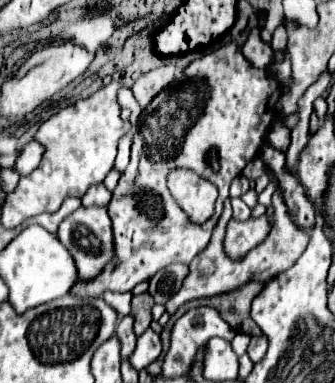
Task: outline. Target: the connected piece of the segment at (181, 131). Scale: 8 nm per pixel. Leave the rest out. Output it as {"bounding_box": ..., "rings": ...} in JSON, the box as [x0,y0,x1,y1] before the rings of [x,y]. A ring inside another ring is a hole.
{"bounding_box":[72,43,282,297],"rings":[[[226,43],[212,53],[192,61],[182,79],[160,91],[140,113],[138,129],[132,139],[130,165],[120,177],[108,213],[114,227],[114,261],[92,281],[76,283],[72,293],[78,297],[98,297],[108,291],[132,291],[138,283],[150,279],[170,263],[186,263],[206,247],[212,229],[222,213],[232,179],[256,157],[262,147],[268,125],[276,119],[276,103],[282,85],[266,69],[256,69],[242,55],[238,43]],[[210,147],[218,149],[220,169],[212,171],[206,163]],[[174,169],[190,169],[214,183],[220,191],[214,215],[204,223],[194,223],[168,191],[168,175]],[[118,257],[118,261],[116,261]]]}

